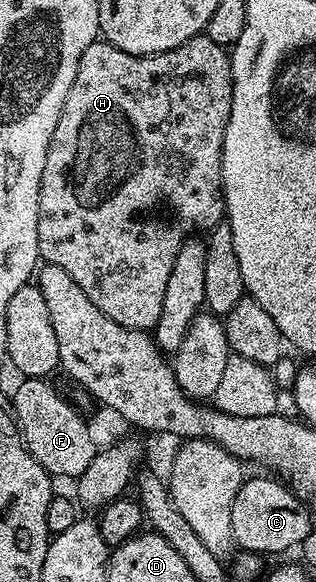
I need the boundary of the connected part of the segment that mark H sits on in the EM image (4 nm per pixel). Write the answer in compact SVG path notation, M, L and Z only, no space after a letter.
M200 33L193 36L189 41L185 41L177 49L169 49L168 51L162 51L156 55L134 55L133 53L125 53L106 41L91 43L89 49L85 49L85 53L81 53L81 65L77 69L77 77L73 77L73 86L69 88L69 97L65 97L65 105L61 109L61 117L57 121L57 129L53 129L53 137L49 141L49 153L45 153L45 169L41 173L41 189L39 190L39 220L37 221L39 257L43 263L52 263L61 269L65 269L65 273L69 273L69 277L73 277L73 281L77 281L77 285L81 285L81 289L85 289L85 297L89 297L89 301L93 301L93 305L97 305L97 309L101 309L101 313L105 313L105 317L113 317L113 321L117 321L117 325L125 325L129 329L137 329L138 331L146 332L150 332L157 325L157 321L161 317L161 301L165 301L165 285L169 282L169 272L173 269L173 261L177 258L177 249L181 249L181 245L186 243L189 237L194 236L196 232L198 232L195 230L202 225L203 210L207 207L206 201L203 200L203 190L206 189L207 182L209 182L210 179L218 180L221 175L223 138L225 137L225 129L229 121L229 113L231 112L232 97L231 56L228 48L217 45L217 41L209 41L209 37L206 33Z

